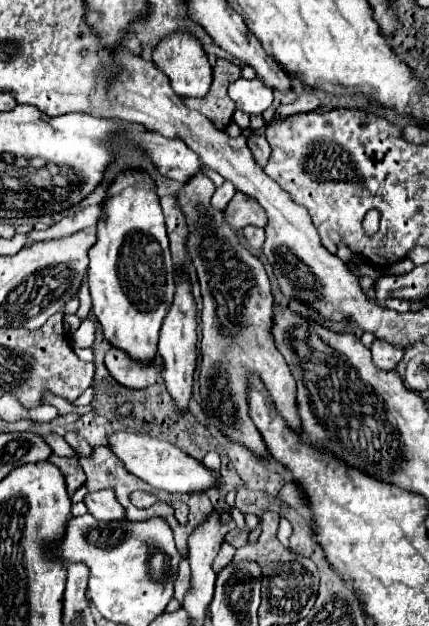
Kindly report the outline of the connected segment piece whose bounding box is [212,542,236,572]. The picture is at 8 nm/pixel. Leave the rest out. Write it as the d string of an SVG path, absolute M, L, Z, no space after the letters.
M222 544L222 548L220 548L220 552L218 552L218 556L216 556L216 560L214 560L214 564L212 564L212 568L214 568L214 572L220 572L230 560L232 560L232 556L234 556L234 548L230 546L230 544Z

